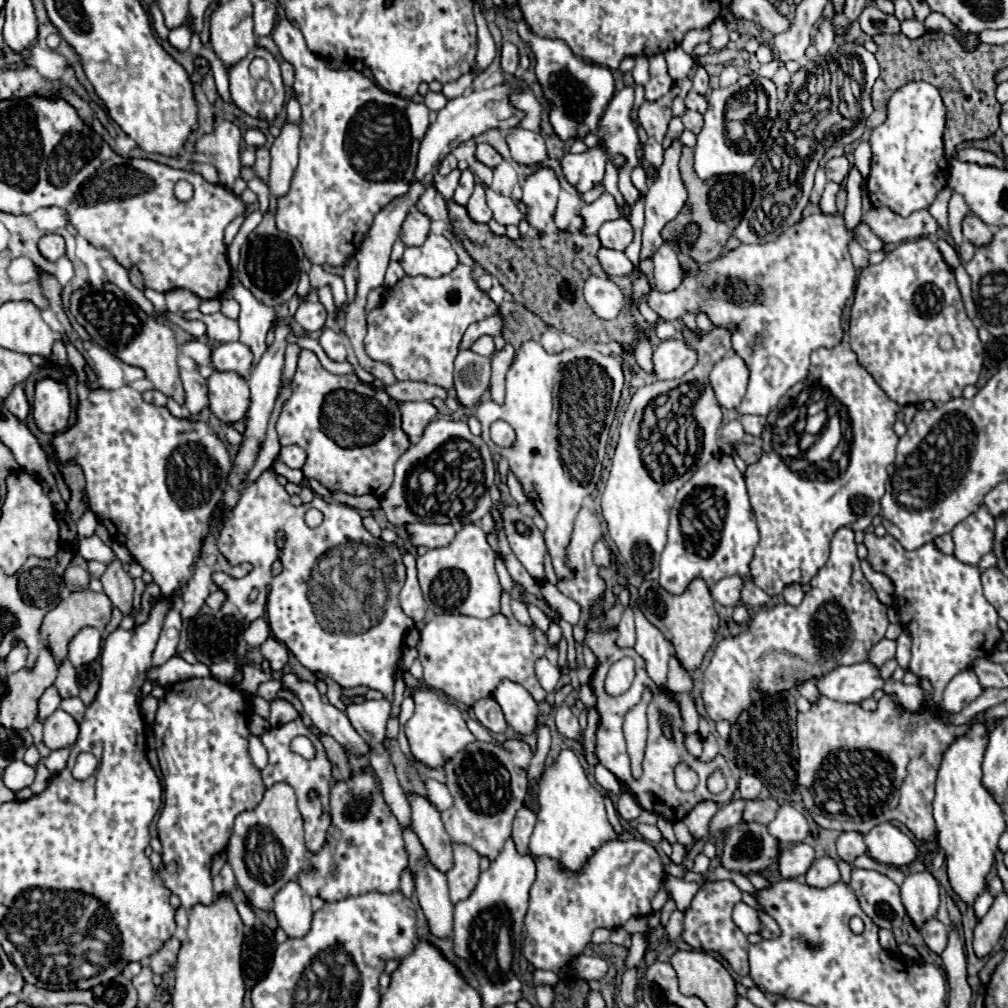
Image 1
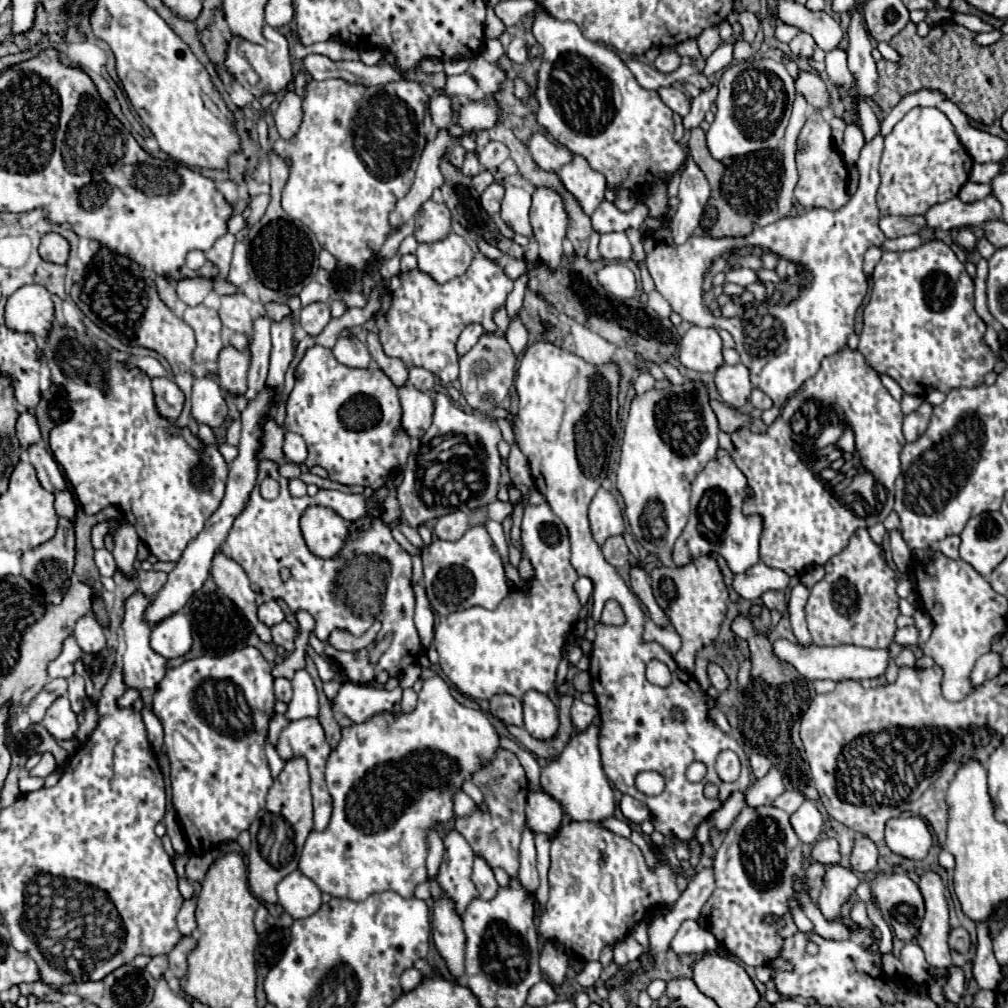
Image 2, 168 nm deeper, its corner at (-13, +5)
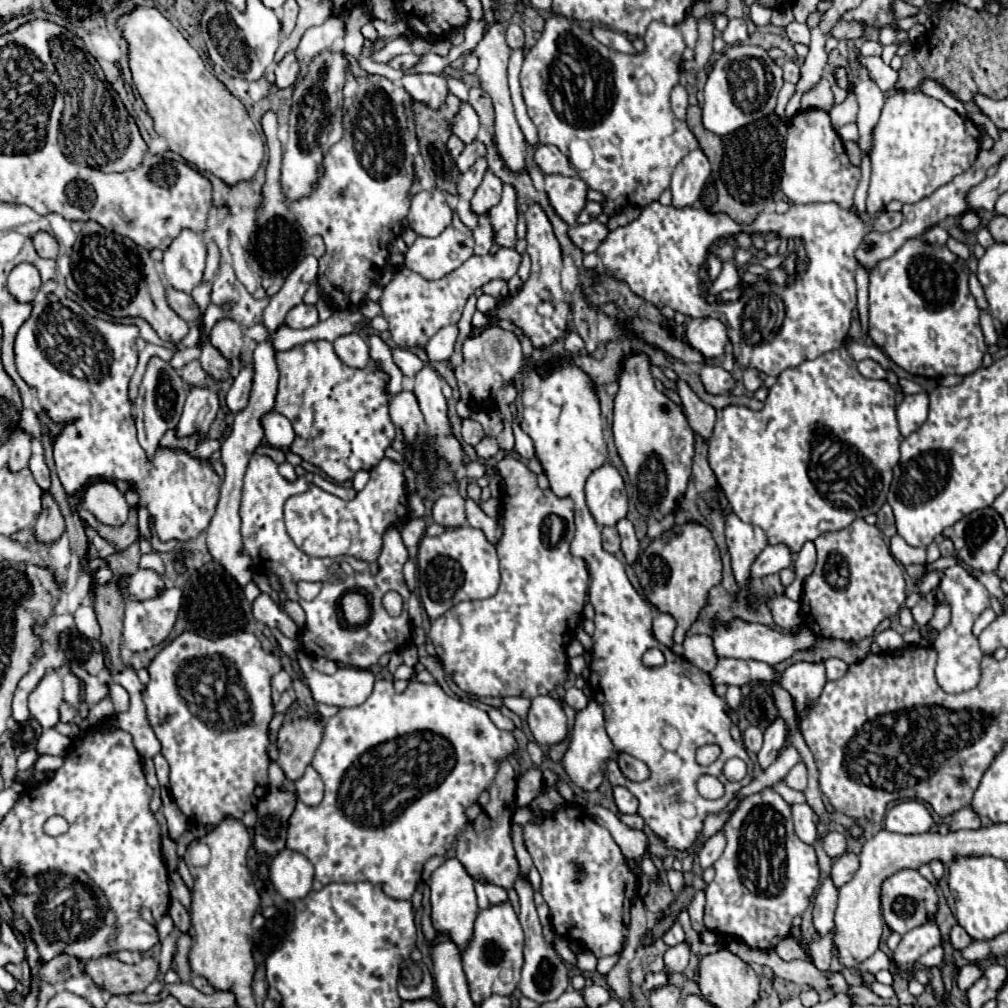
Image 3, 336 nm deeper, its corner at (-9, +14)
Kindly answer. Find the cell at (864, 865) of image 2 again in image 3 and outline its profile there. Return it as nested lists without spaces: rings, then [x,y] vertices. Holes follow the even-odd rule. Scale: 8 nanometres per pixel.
[[[843,854],[833,862],[833,870],[831,870],[831,880],[837,888],[841,888],[843,884],[847,884],[855,872],[859,868],[859,856],[857,854]]]

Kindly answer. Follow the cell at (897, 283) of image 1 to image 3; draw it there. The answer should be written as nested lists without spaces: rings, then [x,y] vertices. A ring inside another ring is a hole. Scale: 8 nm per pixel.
[[[915,238],[915,240],[907,240],[891,258],[879,262],[879,266],[875,266],[875,270],[869,276],[869,336],[871,340],[903,370],[907,370],[913,376],[925,376],[925,378],[943,378],[949,374],[973,374],[975,370],[981,368],[981,360],[983,354],[987,352],[987,346],[983,342],[983,332],[981,332],[981,324],[979,324],[979,308],[975,304],[975,298],[969,292],[969,276],[963,276],[967,272],[967,262],[961,260],[959,256],[955,256],[947,246],[937,246],[937,244],[925,244],[923,240]]]

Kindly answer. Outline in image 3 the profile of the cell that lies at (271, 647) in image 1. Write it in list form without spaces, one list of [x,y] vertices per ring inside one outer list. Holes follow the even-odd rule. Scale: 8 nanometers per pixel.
[[[261,592],[255,602],[253,602],[253,616],[257,622],[269,626],[269,628],[279,628],[285,636],[297,640],[297,634],[299,634],[299,628],[295,626],[295,622],[287,616],[287,612],[277,606],[269,594]]]

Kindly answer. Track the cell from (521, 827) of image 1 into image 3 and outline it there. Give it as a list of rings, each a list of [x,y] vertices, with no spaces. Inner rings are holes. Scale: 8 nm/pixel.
[[[517,878],[515,882],[515,890],[519,894],[519,902],[521,902],[521,914],[519,914],[519,922],[523,926],[525,932],[525,964],[521,970],[521,982],[519,982],[519,990],[523,996],[543,1004],[543,1002],[551,1002],[557,1000],[569,986],[569,972],[567,972],[567,964],[561,960],[561,956],[549,946],[549,942],[543,938],[541,934],[541,924],[539,924],[539,916],[533,904],[533,890],[529,882],[523,882],[523,878]]]

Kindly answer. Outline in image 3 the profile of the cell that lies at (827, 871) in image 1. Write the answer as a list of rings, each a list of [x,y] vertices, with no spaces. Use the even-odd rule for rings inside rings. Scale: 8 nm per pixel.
[[[827,878],[815,896],[813,904],[813,926],[819,936],[827,936],[833,928],[833,914],[837,906],[837,888],[833,886],[831,878]]]

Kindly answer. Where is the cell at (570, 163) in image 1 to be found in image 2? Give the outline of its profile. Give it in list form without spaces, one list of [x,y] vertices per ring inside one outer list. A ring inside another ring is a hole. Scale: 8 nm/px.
[[[573,155],[571,163],[563,165],[559,175],[563,185],[577,197],[583,211],[591,215],[595,207],[603,201],[607,189],[605,175],[599,171],[591,171],[587,159],[583,159],[581,155]]]

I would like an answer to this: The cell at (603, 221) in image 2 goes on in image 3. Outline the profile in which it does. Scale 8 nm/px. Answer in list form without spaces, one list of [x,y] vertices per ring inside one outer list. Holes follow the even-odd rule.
[[[587,202],[585,208],[583,208],[583,212],[579,214],[577,222],[579,222],[579,224],[587,224],[587,222],[591,222],[591,220],[597,220],[601,214],[603,214],[603,206],[601,206],[599,202]]]

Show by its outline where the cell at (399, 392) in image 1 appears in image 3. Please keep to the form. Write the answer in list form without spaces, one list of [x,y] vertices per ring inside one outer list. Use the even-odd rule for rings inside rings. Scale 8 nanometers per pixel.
[[[393,348],[391,354],[393,354],[393,362],[399,366],[399,370],[405,376],[415,376],[415,372],[419,372],[423,368],[423,362],[405,348]]]

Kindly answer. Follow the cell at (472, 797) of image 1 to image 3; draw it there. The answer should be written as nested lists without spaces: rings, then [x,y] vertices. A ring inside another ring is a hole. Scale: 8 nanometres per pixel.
[[[503,760],[495,776],[493,788],[489,788],[491,792],[489,804],[483,808],[483,814],[479,814],[477,820],[469,822],[465,832],[457,838],[457,860],[463,864],[467,874],[475,882],[489,882],[505,890],[511,890],[519,876],[519,864],[517,864],[513,842],[511,842],[511,816],[515,810],[515,786],[517,786],[517,778],[515,778],[513,766],[509,764],[509,760]]]

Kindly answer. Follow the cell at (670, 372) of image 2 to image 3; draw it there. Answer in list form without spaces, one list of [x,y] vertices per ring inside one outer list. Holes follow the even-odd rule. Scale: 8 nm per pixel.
[[[679,380],[679,396],[681,396],[681,402],[683,402],[683,408],[685,408],[685,414],[687,414],[687,420],[691,424],[691,428],[701,434],[703,438],[709,438],[711,436],[711,430],[715,426],[715,410],[701,402],[695,392],[687,386],[687,382]]]

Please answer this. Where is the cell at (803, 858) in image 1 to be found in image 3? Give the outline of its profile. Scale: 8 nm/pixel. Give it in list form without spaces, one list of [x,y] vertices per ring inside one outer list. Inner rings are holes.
[[[829,832],[827,838],[823,840],[823,848],[825,848],[825,852],[831,858],[837,858],[837,856],[845,854],[845,850],[847,850],[847,838],[843,834],[839,834],[839,832]]]

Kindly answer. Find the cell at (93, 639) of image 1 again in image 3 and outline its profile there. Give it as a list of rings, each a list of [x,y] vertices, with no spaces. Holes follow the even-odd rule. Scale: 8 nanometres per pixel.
[[[83,602],[73,616],[75,616],[75,626],[81,634],[85,634],[87,638],[99,638],[101,636],[99,622],[97,622],[97,616],[95,616],[91,602]]]

